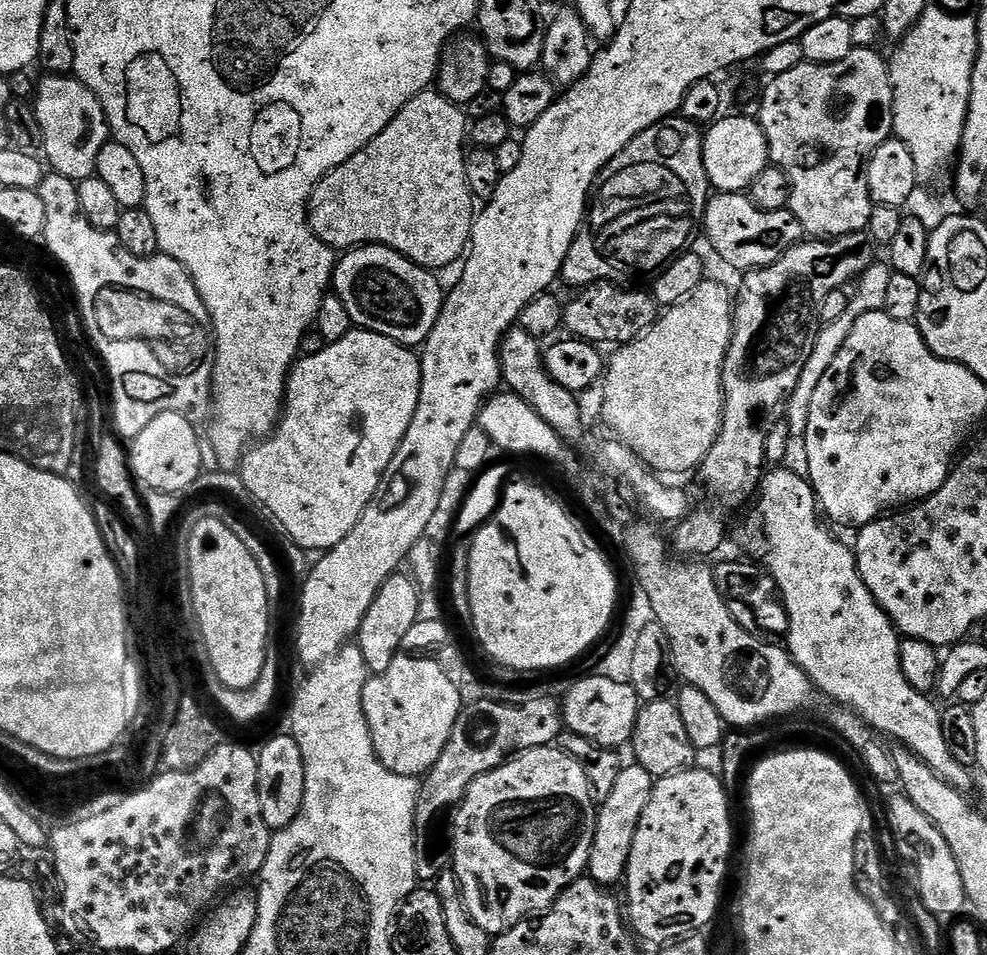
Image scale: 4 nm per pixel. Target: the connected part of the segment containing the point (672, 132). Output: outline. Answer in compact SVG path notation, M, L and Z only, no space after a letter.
M679 114L650 126L635 136L600 171L584 213L584 222L566 254L563 283L583 290L589 284L599 284L602 280L610 280L621 286L644 282L640 280L655 281L691 245L688 243L692 240L692 231L698 228L698 209L704 209L709 199L710 185L704 165L704 132Z

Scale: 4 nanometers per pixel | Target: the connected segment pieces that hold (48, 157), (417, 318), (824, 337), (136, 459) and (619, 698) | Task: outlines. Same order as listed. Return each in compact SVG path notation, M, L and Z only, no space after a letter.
M48 74L36 88L34 107L42 126L42 156L51 171L77 182L96 175L98 150L110 143L110 129L100 99L72 74Z
M366 244L345 251L337 259L331 287L335 295L346 302L346 310L350 310L350 318L357 329L377 332L405 346L420 346L434 330L434 322L438 322L438 314L444 305L446 292L440 289L436 276L435 271L415 264L393 248L385 248L383 244Z
M877 262L871 264L858 277L858 283L855 285L855 288L857 287L856 293L854 291L851 293L846 306L846 314L840 315L835 322L824 324L821 327L814 342L814 350L810 354L810 358L806 358L806 366L802 370L802 378L798 378L798 386L789 396L786 405L786 423L793 441L803 441L806 434L806 422L810 418L810 398L814 398L814 390L818 390L818 382L822 382L822 374L826 374L826 370L830 370L830 362L834 362L834 358L838 358L838 350L842 350L846 338L850 338L850 330L854 330L856 319L859 318L862 312L878 312L883 309L892 273L891 263Z
M163 412L146 424L137 436L131 437L128 463L132 466L133 476L145 489L158 493L184 494L205 471L204 452L200 449L200 436L196 433L195 426L188 420L191 419L183 412Z
M612 674L601 675L584 676L574 681L568 693L562 696L564 728L582 734L582 738L590 738L590 742L598 742L603 748L620 750L623 744L625 747L631 741L642 701L627 679Z

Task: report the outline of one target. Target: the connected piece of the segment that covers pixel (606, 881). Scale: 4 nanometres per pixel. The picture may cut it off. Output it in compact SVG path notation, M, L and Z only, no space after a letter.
M635 762L629 764L629 768L628 765L621 767L612 793L596 810L594 842L590 846L586 876L601 886L613 886L612 884L619 880L621 883L627 877L630 850L634 850L634 834L638 834L638 822L646 810L646 805L650 803L654 778L642 765Z

